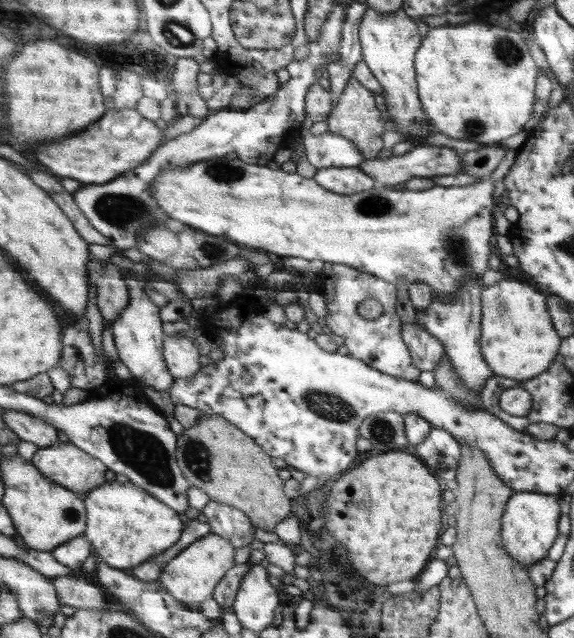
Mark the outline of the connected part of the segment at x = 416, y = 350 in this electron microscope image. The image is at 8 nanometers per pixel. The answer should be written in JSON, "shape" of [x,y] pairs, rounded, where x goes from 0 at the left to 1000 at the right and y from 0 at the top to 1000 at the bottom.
{"shape":[[[702,506],[702,530],[714,547],[716,561],[721,561],[732,582],[758,580],[777,555],[765,530],[726,506]]]}

